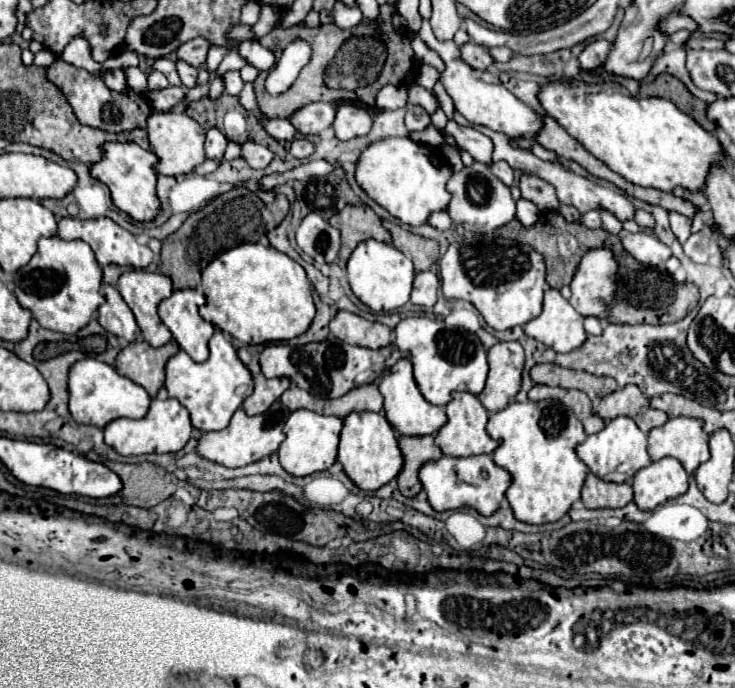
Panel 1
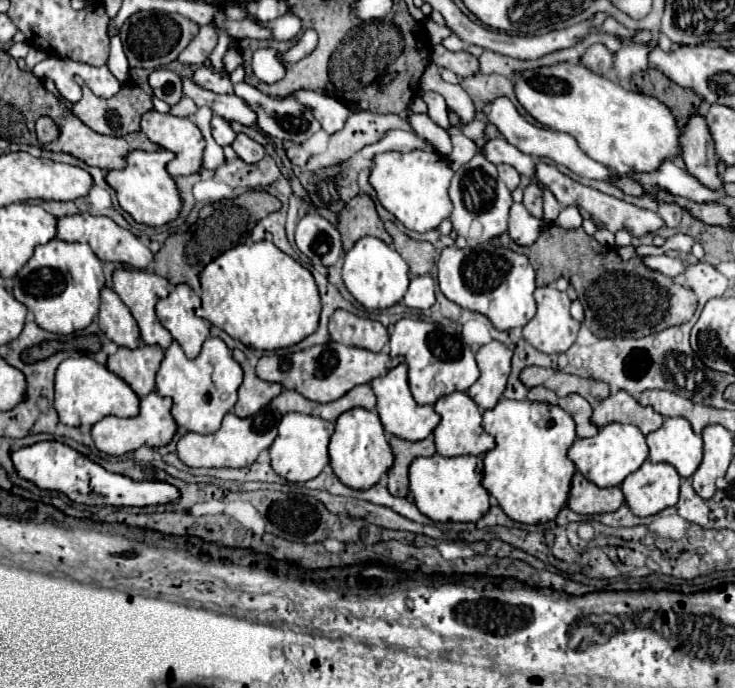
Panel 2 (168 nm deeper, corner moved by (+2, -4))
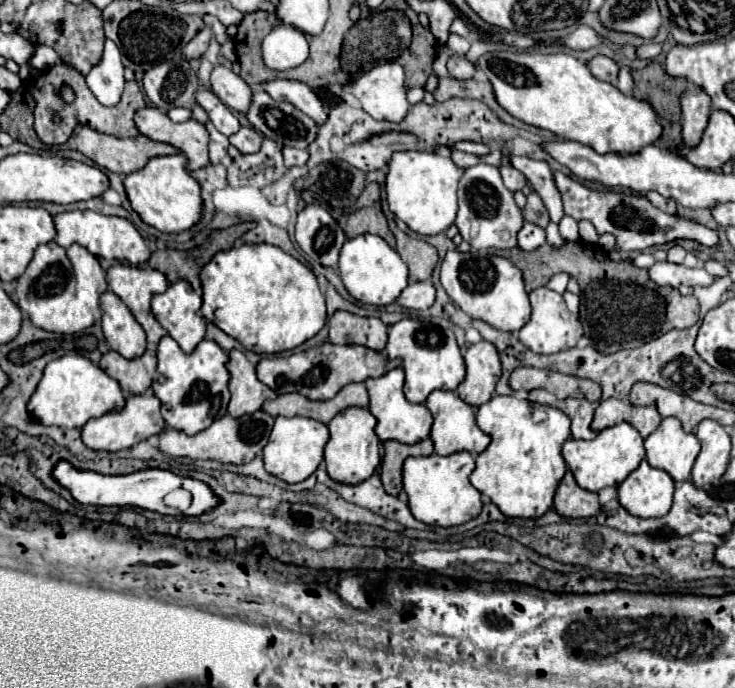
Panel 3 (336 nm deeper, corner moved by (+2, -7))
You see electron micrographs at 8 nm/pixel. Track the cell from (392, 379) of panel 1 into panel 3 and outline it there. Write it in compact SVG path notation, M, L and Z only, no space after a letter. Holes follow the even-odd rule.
M393 368L379 378L367 378L365 386L369 390L369 410L377 418L375 432L383 442L397 440L403 444L417 444L429 436L433 416L425 404L407 402L407 398L403 396L403 380L405 380L405 374L401 368Z

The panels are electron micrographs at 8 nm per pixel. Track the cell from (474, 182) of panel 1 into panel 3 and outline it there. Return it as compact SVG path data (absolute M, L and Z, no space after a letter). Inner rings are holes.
M477 164L465 170L459 182L459 214L455 220L463 240L467 240L473 248L515 248L523 222L523 212L517 208L513 192L505 188L499 168L491 164ZM503 228L511 232L509 240L501 240L499 234Z

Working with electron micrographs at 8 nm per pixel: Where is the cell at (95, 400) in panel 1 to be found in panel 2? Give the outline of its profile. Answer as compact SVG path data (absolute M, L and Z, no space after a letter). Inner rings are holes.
M89 355L69 357L65 359L55 373L55 409L59 413L59 419L65 425L81 427L81 425L93 425L99 419L107 415L115 417L135 417L139 415L139 397L123 379L119 379L115 373L107 371L105 365L99 365Z

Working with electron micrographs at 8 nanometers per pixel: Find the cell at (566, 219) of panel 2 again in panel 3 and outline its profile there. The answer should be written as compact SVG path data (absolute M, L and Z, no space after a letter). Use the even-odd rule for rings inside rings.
M563 216L559 222L559 232L565 240L577 240L579 232L577 232L577 220L573 220L571 216Z

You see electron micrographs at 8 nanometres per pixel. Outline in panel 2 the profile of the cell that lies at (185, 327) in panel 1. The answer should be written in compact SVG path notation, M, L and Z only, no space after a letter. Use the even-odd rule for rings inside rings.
M175 285L169 297L161 299L155 307L157 317L161 317L161 325L173 335L189 359L195 359L201 353L211 329L205 319L196 315L200 305L200 296L191 287Z

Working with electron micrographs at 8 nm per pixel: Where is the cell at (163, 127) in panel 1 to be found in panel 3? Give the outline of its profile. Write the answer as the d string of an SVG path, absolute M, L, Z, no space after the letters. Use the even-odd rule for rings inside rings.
M145 106L143 110L135 112L135 124L143 136L179 148L189 160L189 170L199 170L209 164L209 132L197 120L191 118L175 124L155 106Z

